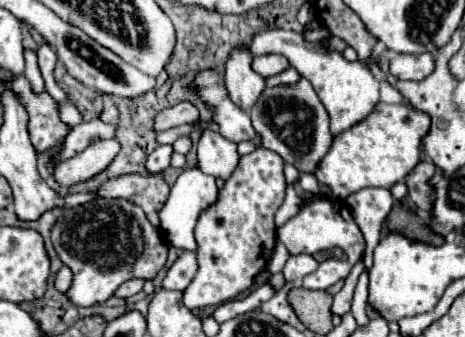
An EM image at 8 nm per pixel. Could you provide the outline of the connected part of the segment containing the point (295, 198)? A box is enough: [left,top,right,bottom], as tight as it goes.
[276,184,300,226]

